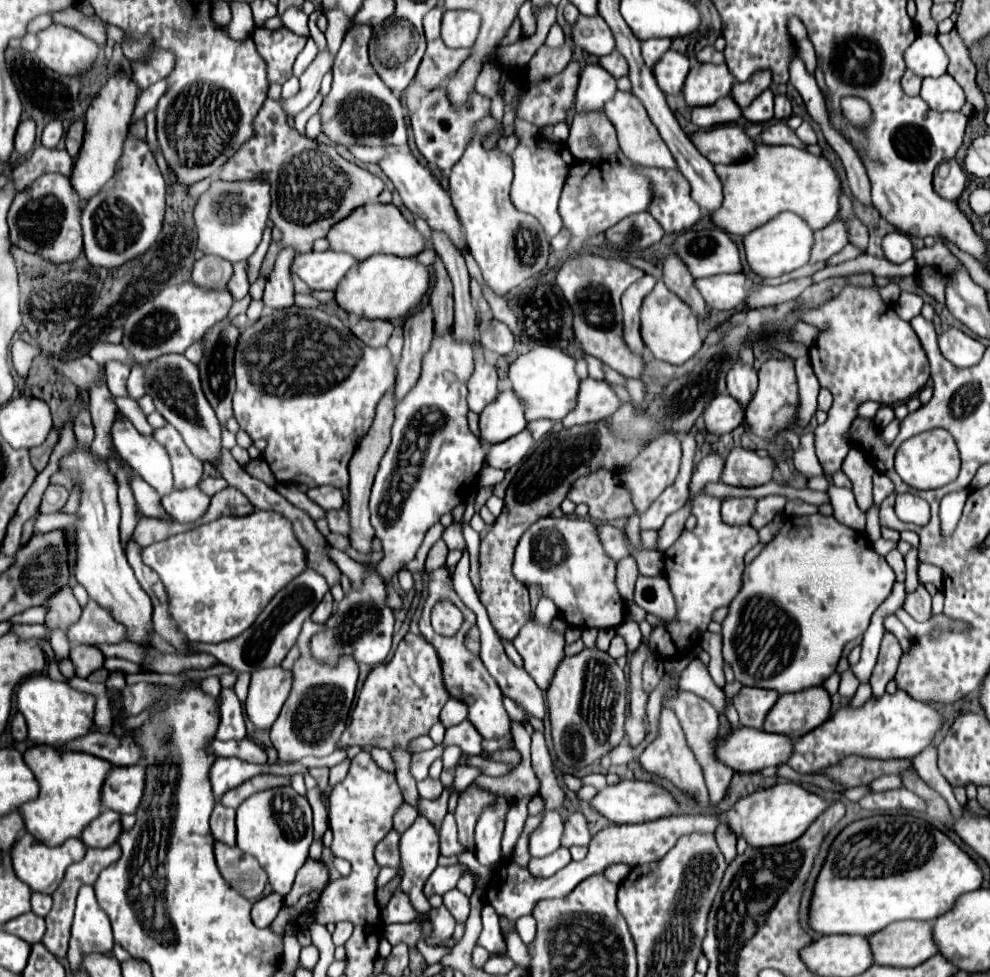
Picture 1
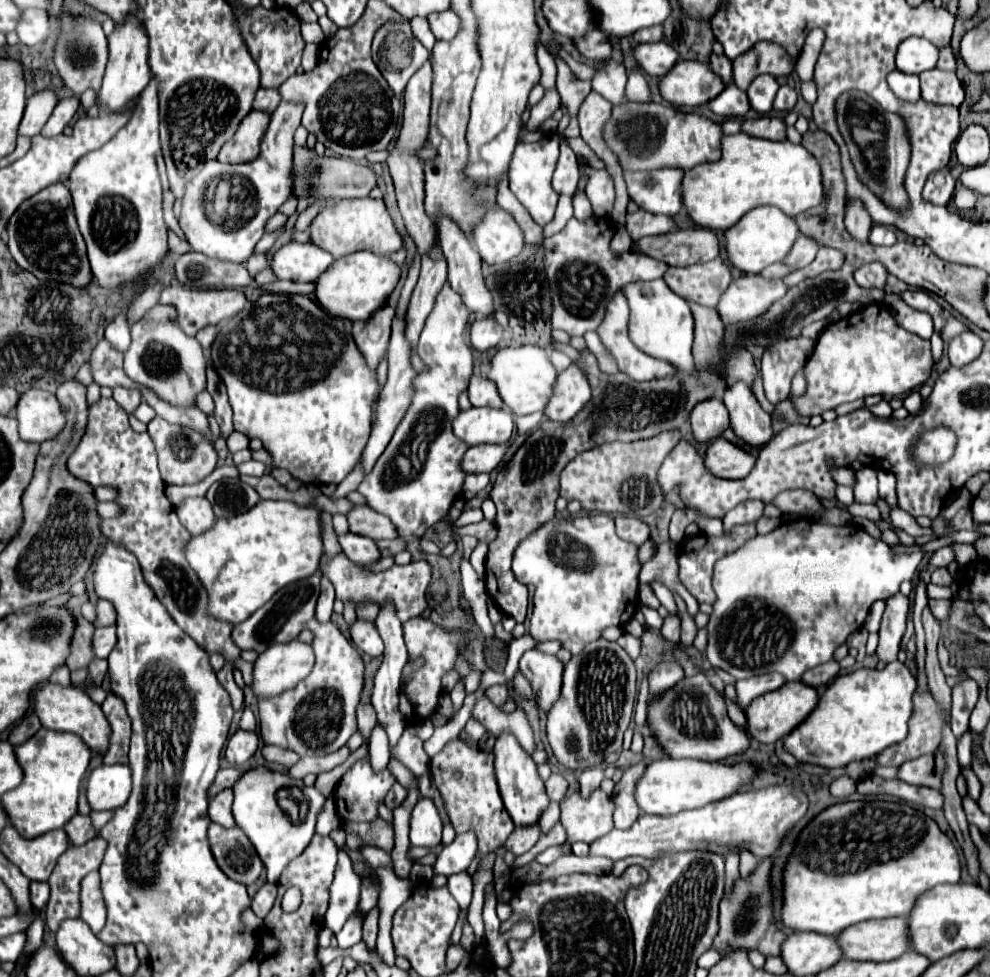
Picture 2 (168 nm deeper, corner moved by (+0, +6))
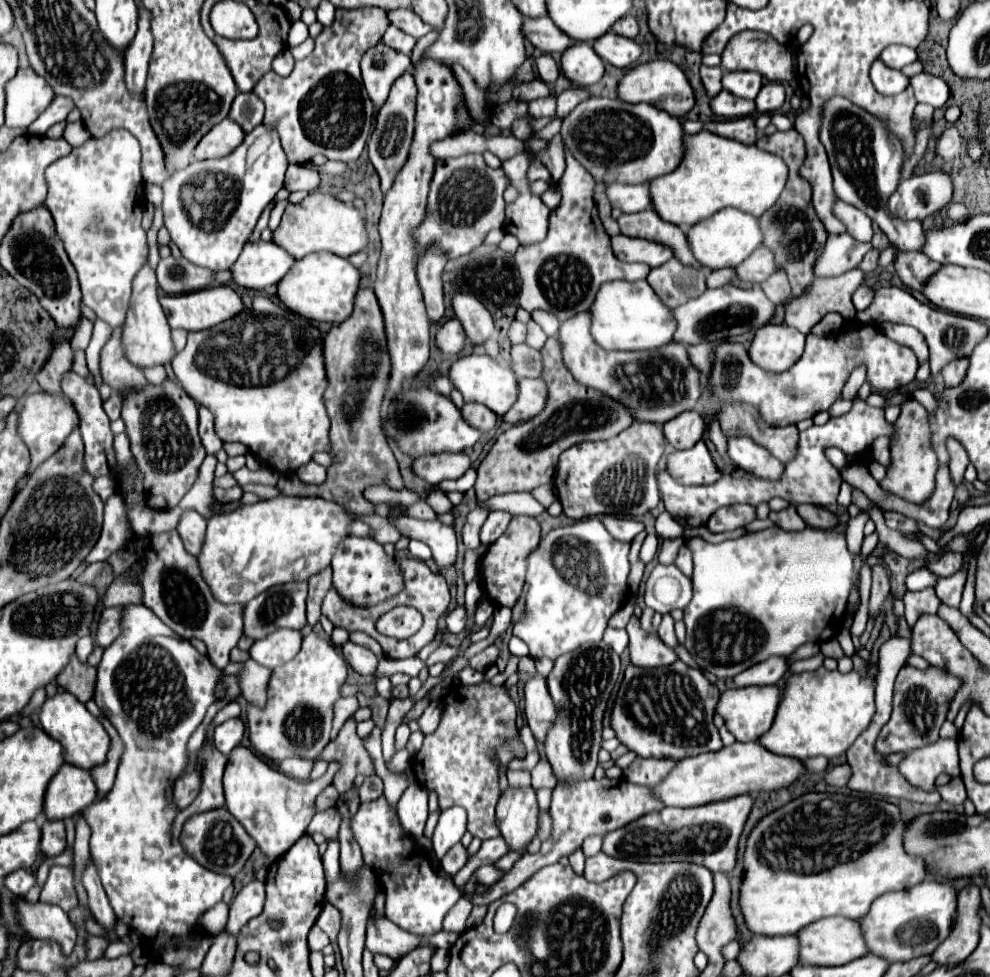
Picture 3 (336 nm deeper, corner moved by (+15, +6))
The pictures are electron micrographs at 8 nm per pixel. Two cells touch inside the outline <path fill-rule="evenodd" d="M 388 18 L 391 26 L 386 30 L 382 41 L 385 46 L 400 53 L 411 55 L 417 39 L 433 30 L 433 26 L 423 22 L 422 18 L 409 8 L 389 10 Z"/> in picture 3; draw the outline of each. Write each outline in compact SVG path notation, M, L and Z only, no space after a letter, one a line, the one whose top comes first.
M409 8L389 10L388 18L391 25L397 26L405 34L413 36L416 39L422 38L433 30L433 26L428 25L427 22L423 22L422 18Z
M391 25L386 30L384 37L382 38L385 46L393 50L398 50L400 53L411 55L413 48L416 47L417 39L413 36L405 34L404 31L401 31L397 26Z

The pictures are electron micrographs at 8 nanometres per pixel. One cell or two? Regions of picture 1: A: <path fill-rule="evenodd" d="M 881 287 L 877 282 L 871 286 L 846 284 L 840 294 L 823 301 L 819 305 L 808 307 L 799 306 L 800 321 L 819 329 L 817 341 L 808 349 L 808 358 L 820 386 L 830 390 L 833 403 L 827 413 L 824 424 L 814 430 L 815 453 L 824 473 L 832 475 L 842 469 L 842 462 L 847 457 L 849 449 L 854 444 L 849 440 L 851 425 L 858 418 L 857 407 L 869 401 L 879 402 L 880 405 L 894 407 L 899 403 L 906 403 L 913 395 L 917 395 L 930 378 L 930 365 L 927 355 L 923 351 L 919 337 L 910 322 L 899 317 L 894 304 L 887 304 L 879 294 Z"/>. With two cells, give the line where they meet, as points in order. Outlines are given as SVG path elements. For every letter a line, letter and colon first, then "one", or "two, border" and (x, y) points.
A: one

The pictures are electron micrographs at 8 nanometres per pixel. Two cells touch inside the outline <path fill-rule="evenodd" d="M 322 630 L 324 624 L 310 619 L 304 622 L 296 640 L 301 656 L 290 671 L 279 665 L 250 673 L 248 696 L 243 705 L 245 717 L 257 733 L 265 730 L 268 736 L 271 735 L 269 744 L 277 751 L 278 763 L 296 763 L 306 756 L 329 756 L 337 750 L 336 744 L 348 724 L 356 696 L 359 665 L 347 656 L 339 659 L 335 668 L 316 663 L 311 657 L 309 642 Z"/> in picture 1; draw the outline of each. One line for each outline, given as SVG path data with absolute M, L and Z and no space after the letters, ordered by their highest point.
M307 619L302 625L296 646L301 652L292 673L292 687L288 698L283 703L279 717L268 733L271 735L270 746L275 747L278 763L300 762L306 756L324 757L334 753L336 744L348 724L348 716L356 696L359 665L354 659L343 656L335 668L321 665L312 659L309 649L311 637L324 630L324 624L317 624Z
M281 665L250 673L248 696L243 707L245 717L252 722L257 733L261 730L269 733L291 687L292 673L283 670Z

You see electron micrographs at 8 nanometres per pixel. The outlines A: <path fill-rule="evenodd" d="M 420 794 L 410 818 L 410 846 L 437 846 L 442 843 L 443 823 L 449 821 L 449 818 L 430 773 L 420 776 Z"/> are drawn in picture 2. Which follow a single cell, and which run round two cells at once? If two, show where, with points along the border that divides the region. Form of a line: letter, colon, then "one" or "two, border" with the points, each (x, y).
A: two, border (421, 797), (428, 796), (433, 800), (440, 817), (444, 821)

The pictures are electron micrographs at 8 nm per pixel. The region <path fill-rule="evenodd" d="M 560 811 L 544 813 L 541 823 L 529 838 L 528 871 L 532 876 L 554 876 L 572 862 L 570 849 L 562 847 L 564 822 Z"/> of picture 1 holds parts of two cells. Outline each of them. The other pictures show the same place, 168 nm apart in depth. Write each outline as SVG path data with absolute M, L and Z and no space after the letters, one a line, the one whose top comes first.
M560 811L544 813L541 823L529 838L530 857L548 856L562 847L564 822Z
M561 847L548 854L548 856L530 857L526 868L528 868L532 876L548 878L554 876L558 870L561 870L571 862L570 849Z

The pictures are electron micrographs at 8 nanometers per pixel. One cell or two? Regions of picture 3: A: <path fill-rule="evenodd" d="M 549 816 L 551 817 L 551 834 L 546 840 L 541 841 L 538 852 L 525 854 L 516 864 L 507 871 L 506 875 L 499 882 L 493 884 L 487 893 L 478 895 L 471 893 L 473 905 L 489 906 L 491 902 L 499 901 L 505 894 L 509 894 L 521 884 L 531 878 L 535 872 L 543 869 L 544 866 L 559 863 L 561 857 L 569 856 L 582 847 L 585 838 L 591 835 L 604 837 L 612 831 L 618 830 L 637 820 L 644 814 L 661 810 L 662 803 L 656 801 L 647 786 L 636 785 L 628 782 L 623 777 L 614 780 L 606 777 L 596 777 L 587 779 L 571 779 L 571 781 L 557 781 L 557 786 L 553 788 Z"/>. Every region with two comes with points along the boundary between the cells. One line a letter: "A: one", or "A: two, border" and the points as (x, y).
A: one

